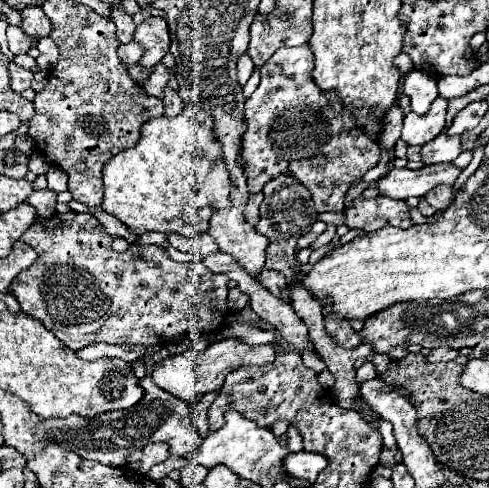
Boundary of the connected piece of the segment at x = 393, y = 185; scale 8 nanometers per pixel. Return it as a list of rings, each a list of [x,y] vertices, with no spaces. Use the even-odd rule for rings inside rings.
[[[435,164],[435,166],[423,166],[419,170],[407,170],[407,168],[393,168],[383,178],[373,182],[381,196],[395,198],[395,200],[407,200],[411,196],[425,196],[431,188],[437,184],[453,184],[459,176],[459,168],[453,164]]]

